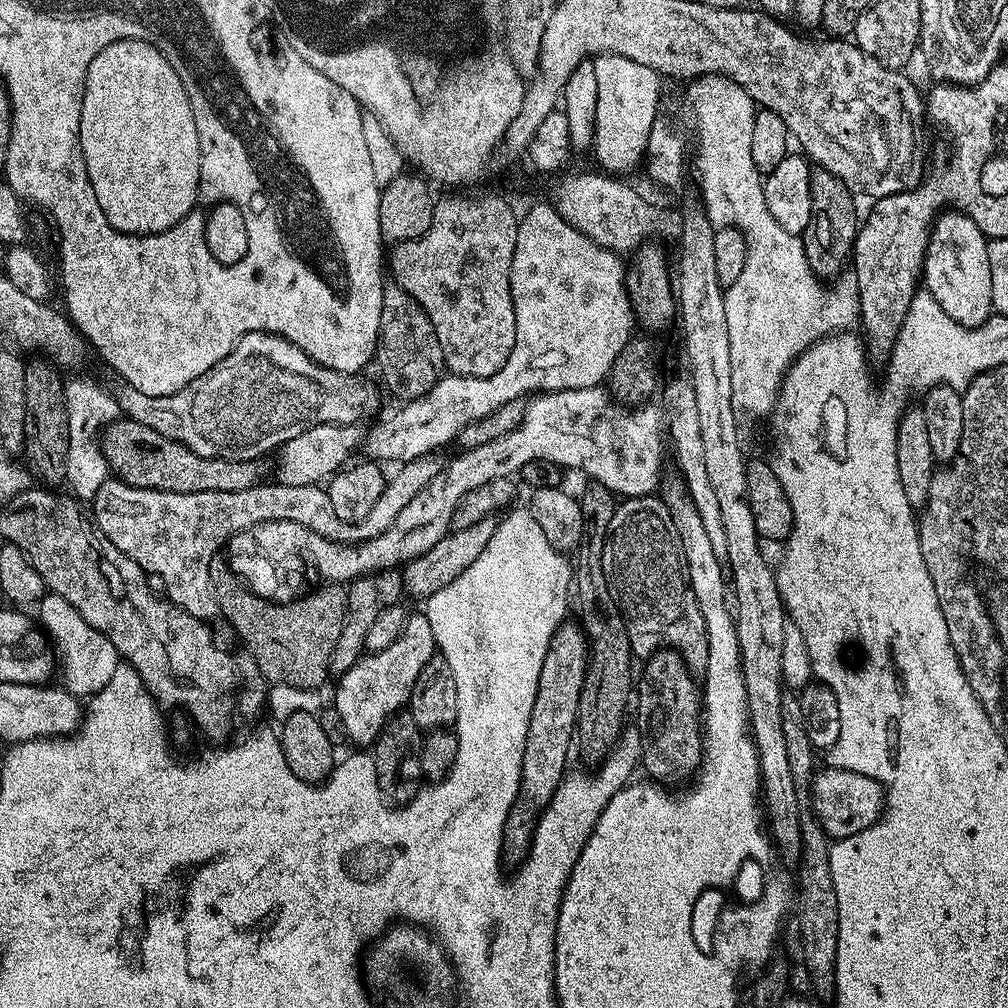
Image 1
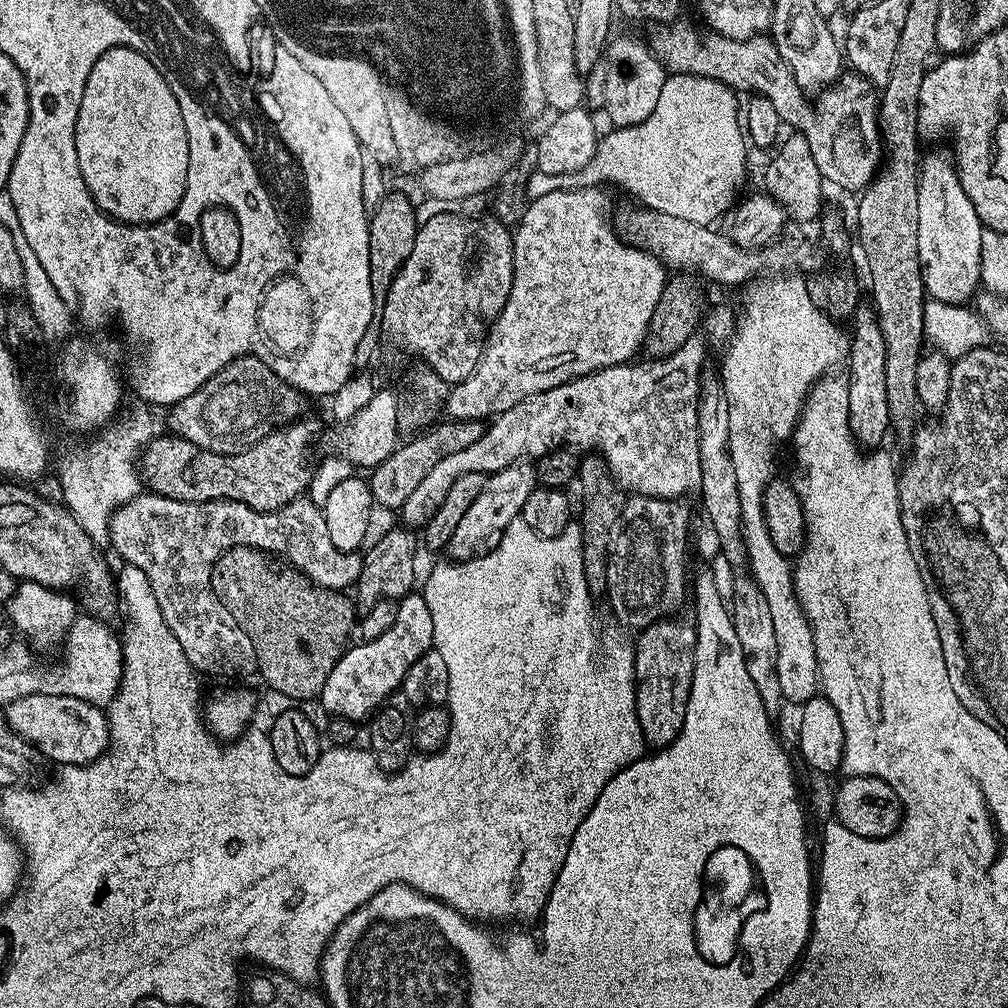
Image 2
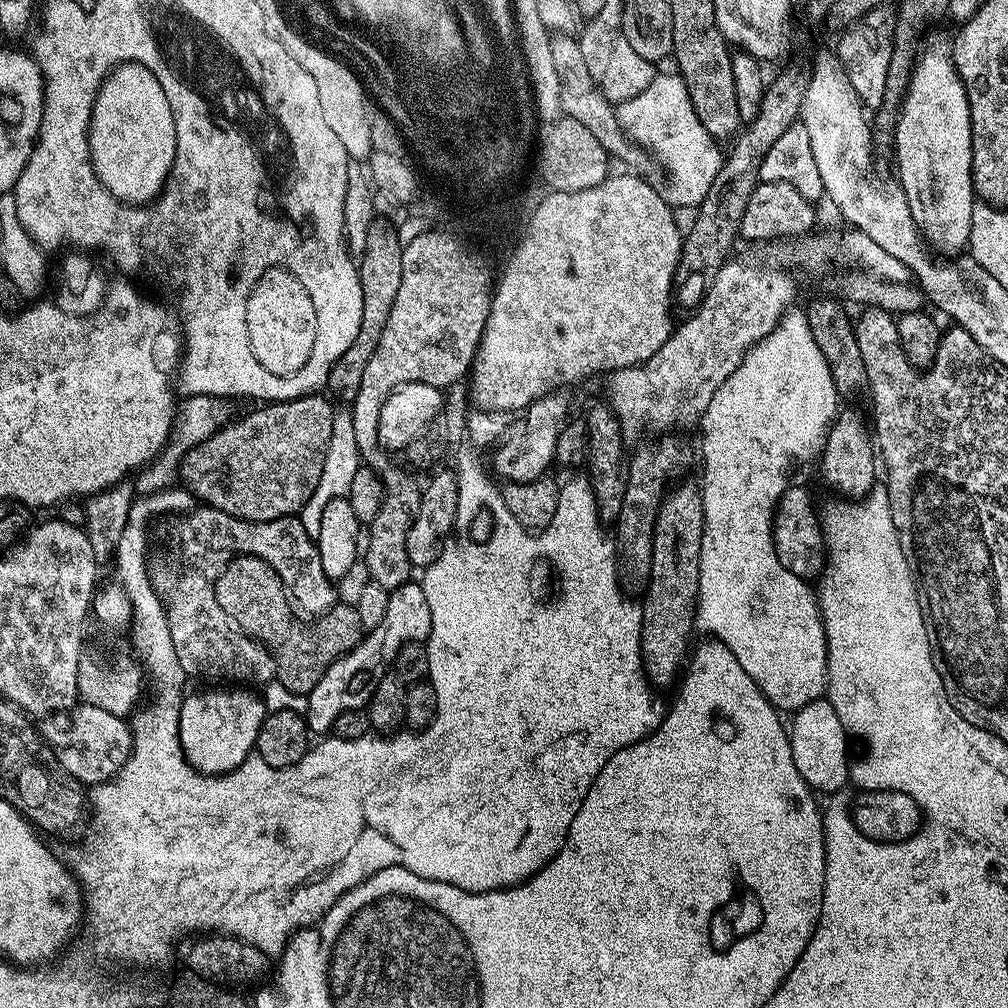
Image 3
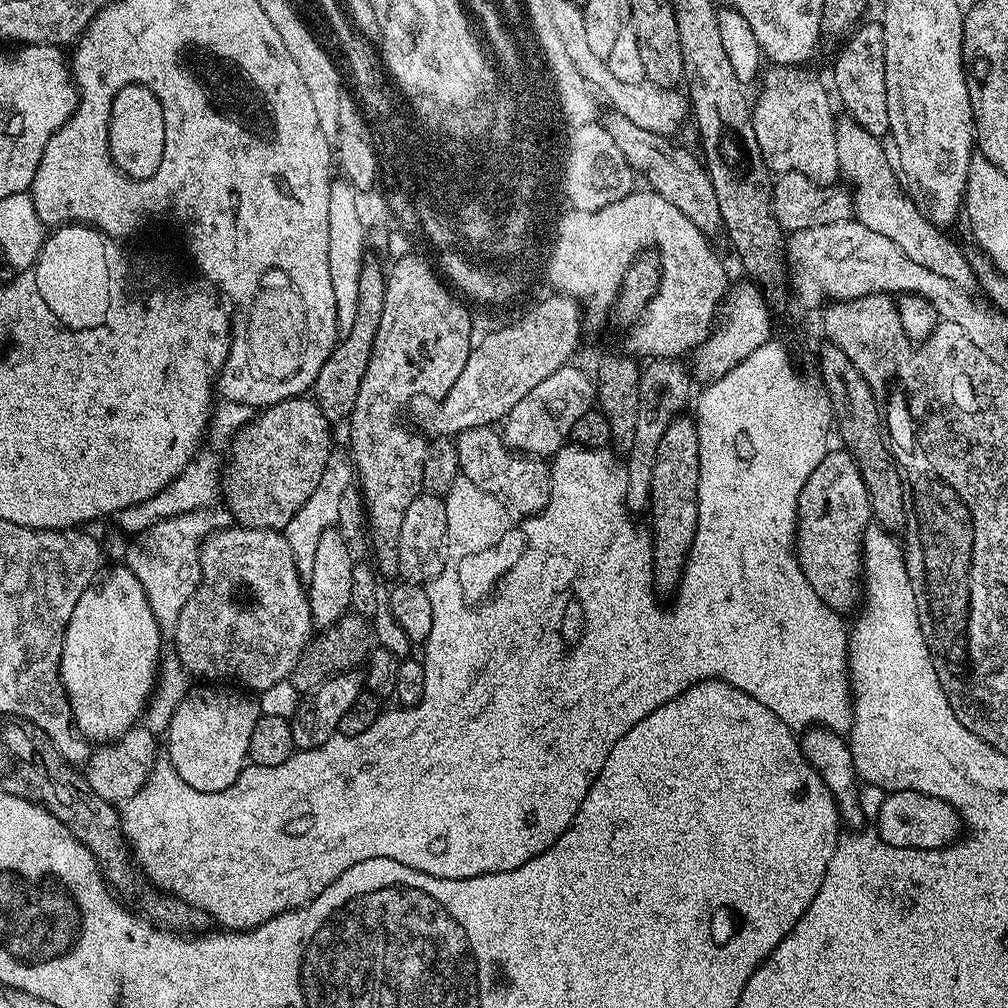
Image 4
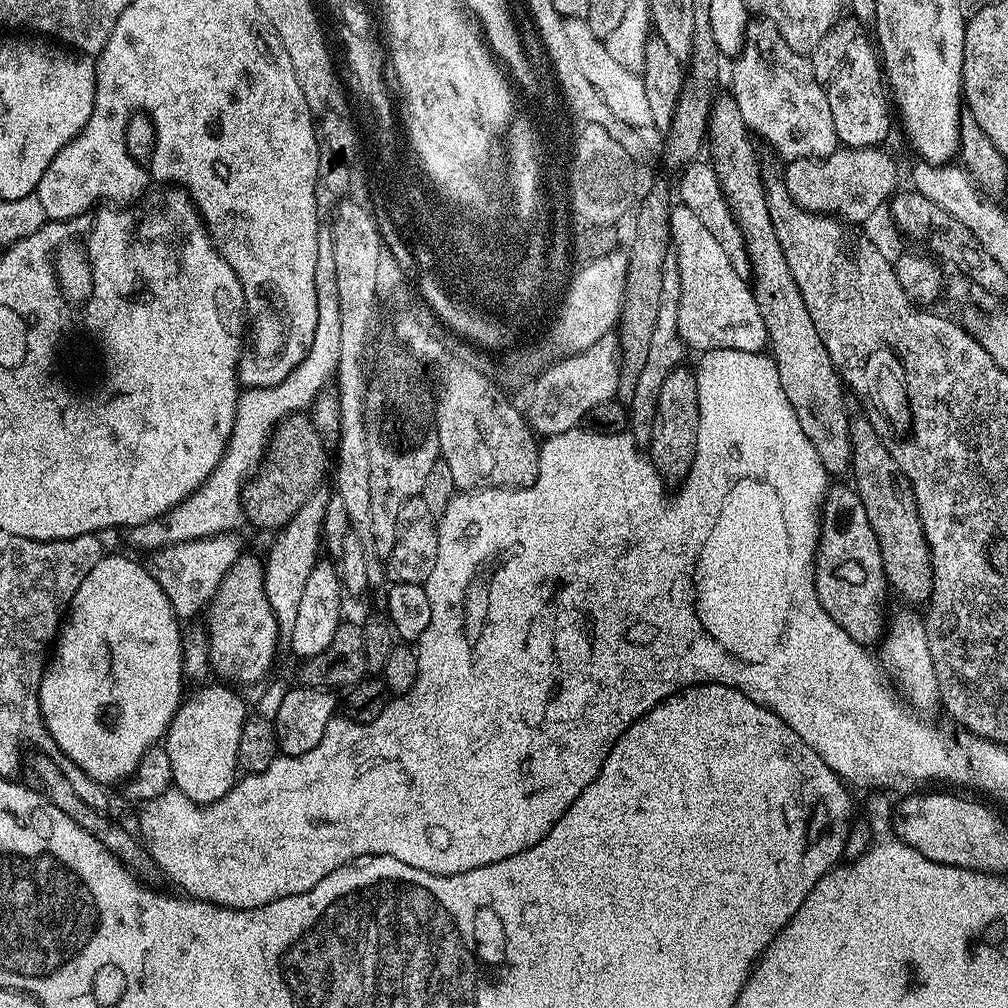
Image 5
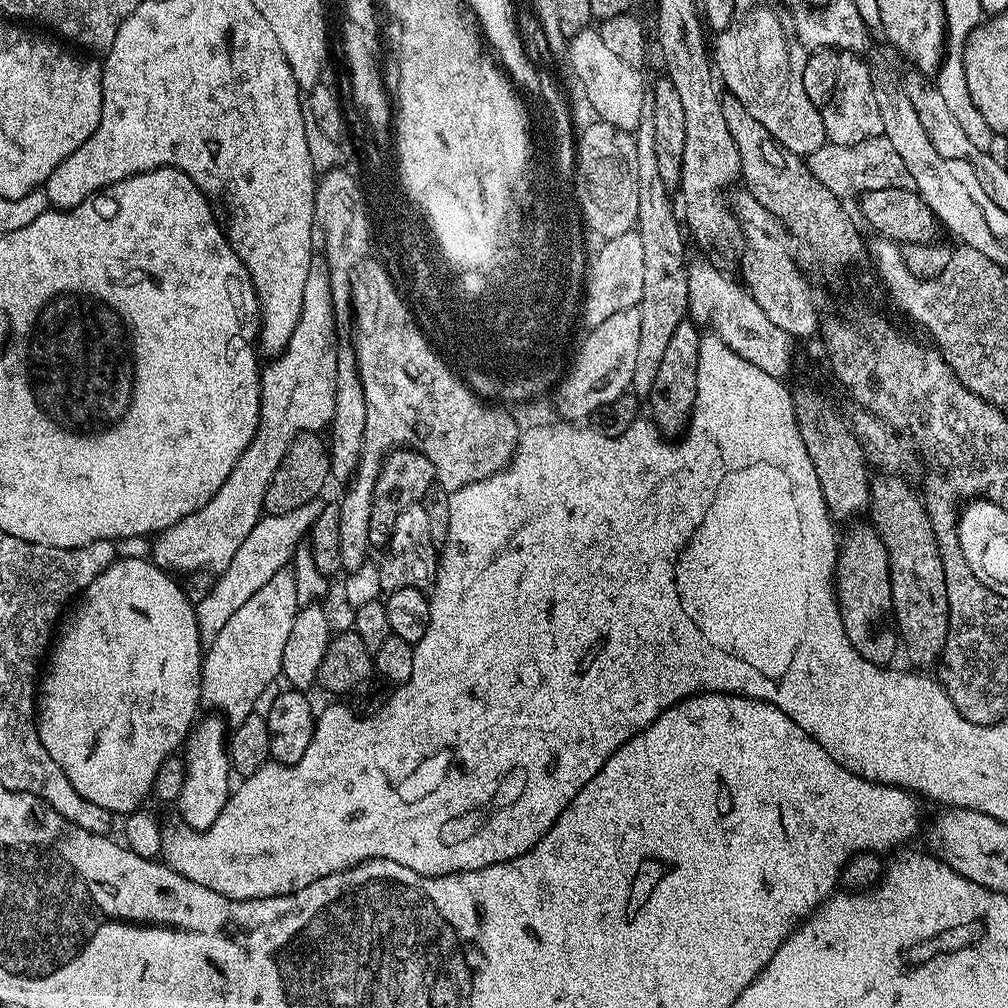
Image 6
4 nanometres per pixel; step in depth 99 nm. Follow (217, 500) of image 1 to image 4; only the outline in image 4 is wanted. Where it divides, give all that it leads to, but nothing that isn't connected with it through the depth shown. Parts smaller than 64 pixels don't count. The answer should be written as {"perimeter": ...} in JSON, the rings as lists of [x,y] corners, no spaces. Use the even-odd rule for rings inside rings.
{"perimeter":[[[229,526],[217,528],[201,543],[200,585],[196,587],[190,602],[182,606],[182,614],[178,618],[174,633],[174,655],[180,660],[185,671],[196,678],[201,676],[199,679],[204,682],[231,682],[245,689],[253,688],[248,690],[259,694],[274,683],[291,677],[294,666],[308,647],[313,632],[306,584],[302,573],[296,569],[292,547],[290,542],[286,542],[283,531],[275,528]],[[240,588],[248,588],[253,602],[256,603],[253,608],[240,608],[239,602],[236,601]]]}

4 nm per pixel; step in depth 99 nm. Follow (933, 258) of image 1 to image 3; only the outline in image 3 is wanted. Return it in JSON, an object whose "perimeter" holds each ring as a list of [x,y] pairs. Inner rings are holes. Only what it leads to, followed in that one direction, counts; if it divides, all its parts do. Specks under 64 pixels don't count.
{"perimeter":[[[928,48],[922,52],[915,61],[908,89],[904,91],[904,100],[900,103],[900,115],[896,118],[895,171],[906,194],[906,202],[910,202],[910,214],[914,214],[914,222],[920,227],[921,236],[937,253],[945,252],[948,255],[945,257],[952,258],[967,249],[972,207],[978,203],[976,189],[972,186],[970,106],[964,84],[952,64],[949,49]]]}

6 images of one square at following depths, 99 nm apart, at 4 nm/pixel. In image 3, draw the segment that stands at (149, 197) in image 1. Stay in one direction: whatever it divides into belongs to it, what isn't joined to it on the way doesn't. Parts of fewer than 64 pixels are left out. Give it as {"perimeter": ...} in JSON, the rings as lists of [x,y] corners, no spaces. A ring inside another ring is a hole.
{"perimeter":[[[130,62],[109,72],[95,98],[88,149],[97,178],[120,201],[147,204],[159,196],[172,170],[177,128],[166,92],[148,67]]]}

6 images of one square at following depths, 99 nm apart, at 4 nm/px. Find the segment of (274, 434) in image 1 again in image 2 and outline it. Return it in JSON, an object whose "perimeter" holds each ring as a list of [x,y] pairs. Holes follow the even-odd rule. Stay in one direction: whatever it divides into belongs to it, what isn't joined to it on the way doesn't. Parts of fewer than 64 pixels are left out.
{"perimeter":[[[240,356],[214,374],[194,394],[167,409],[168,424],[175,435],[214,454],[233,456],[262,442],[266,434],[305,415],[305,393],[288,385],[258,356]]]}

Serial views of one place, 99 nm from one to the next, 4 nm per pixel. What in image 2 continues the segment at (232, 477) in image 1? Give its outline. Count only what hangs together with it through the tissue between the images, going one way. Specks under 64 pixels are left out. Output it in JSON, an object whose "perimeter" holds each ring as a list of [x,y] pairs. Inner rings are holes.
{"perimeter":[[[301,418],[292,421],[291,424],[285,424],[284,427],[266,434],[262,442],[233,456],[202,450],[202,446],[194,446],[194,442],[184,440],[175,434],[161,434],[145,446],[139,459],[139,474],[143,487],[149,493],[182,502],[201,504],[211,500],[237,500],[259,512],[276,512],[291,500],[301,499],[312,483],[314,468],[311,463],[308,465],[308,443],[319,434],[320,428],[314,421],[308,419]]]}

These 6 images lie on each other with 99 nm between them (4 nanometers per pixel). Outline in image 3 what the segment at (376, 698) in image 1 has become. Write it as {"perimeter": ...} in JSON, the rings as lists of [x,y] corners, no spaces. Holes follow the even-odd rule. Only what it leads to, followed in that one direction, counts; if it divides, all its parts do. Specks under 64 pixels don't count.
{"perimeter":[[[409,582],[391,589],[382,622],[370,629],[358,646],[354,646],[346,655],[338,657],[328,667],[326,674],[322,674],[318,686],[314,686],[314,690],[308,693],[306,719],[309,733],[331,733],[332,724],[340,714],[363,709],[371,698],[376,683],[400,655],[402,645],[427,641],[431,629],[430,605],[426,603],[423,583]]]}

